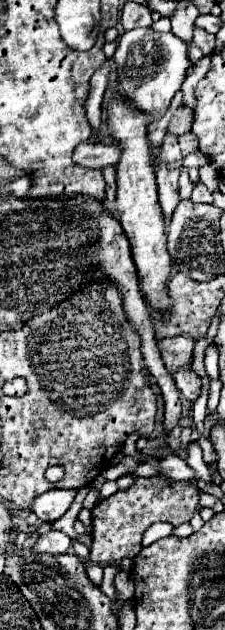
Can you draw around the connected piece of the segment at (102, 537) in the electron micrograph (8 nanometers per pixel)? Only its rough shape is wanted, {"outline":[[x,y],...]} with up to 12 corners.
{"outline":[[137,478],[91,510],[89,560],[135,558],[151,524],[189,522],[195,484]]}

